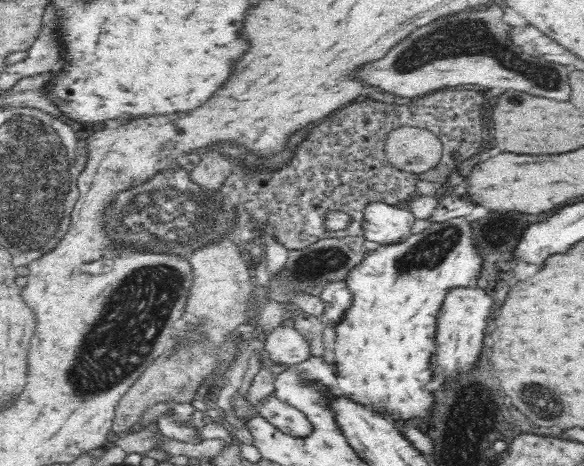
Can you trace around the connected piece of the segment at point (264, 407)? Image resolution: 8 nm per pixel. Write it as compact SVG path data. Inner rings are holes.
M273 394L268 395L264 401L260 401L255 409L256 413L264 416L267 421L284 433L304 437L312 430L312 425L304 413L276 399Z

